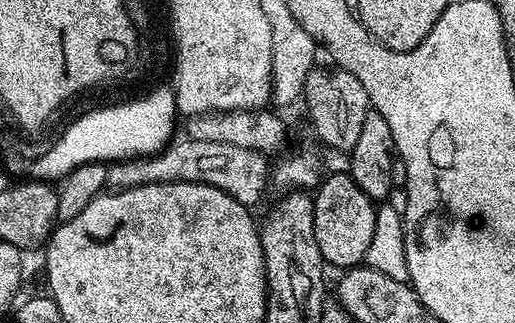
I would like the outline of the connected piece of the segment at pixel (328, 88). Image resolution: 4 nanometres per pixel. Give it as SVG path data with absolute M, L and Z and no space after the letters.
M338 68L330 69L311 71L305 80L302 101L307 102L307 112L316 136L331 150L349 152L357 144L357 136L361 136L361 124L365 124L369 109L367 93L357 76Z

